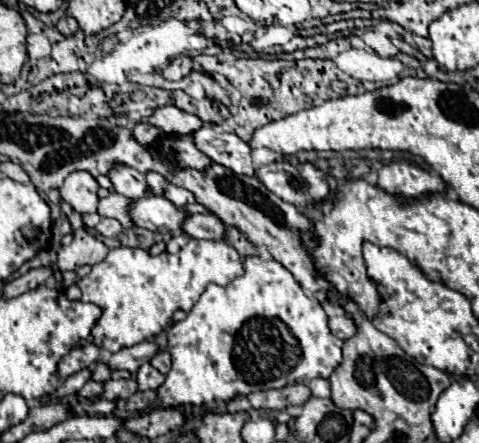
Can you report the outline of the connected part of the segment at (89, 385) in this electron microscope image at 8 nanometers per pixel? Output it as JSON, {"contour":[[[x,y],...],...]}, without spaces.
{"contour":[[[88,380],[84,384],[84,388],[78,392],[78,396],[88,398],[88,400],[98,400],[104,392],[104,382],[96,382],[96,380]]]}

